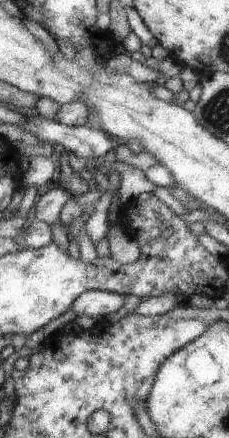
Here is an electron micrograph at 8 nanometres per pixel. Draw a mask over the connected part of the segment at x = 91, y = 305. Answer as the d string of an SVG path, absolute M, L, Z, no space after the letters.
M91 290L83 293L78 300L75 300L70 307L71 312L66 316L67 320L74 319L77 315L88 315L103 320L103 316L108 313L115 313L123 307L125 296L121 293L111 293L111 291Z

